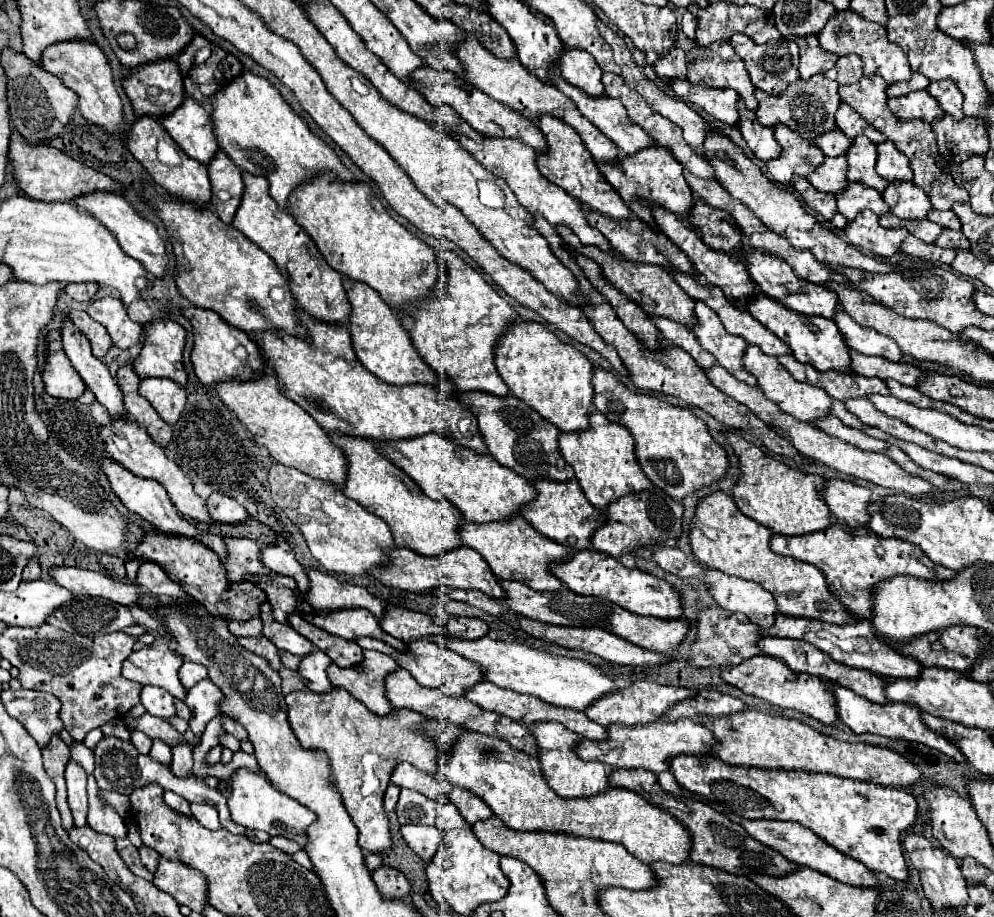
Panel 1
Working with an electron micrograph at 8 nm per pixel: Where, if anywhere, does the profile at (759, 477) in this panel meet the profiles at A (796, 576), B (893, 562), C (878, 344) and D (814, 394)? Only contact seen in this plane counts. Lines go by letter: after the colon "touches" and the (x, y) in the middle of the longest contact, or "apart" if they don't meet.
A: touches (749, 516)
B: touches (804, 533)
C: apart
D: apart

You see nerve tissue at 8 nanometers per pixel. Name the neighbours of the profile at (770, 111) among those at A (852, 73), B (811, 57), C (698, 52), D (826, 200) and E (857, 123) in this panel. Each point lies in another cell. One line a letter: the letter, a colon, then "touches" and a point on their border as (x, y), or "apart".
A: touches (831, 79)
B: touches (812, 76)
C: touches (757, 100)
D: apart
E: touches (834, 116)

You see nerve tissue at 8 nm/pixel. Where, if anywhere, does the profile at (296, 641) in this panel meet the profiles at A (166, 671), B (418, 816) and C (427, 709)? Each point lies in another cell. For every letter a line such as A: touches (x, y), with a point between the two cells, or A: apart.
A: apart
B: apart
C: apart

